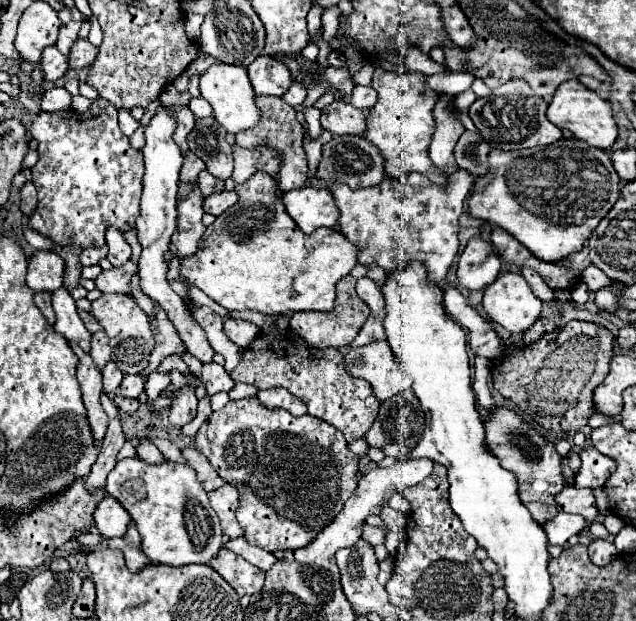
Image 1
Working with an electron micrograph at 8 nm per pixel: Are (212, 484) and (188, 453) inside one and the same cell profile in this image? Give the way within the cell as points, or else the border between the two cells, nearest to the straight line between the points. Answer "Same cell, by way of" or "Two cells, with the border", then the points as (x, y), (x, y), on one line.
Same cell, by way of (203, 468)

